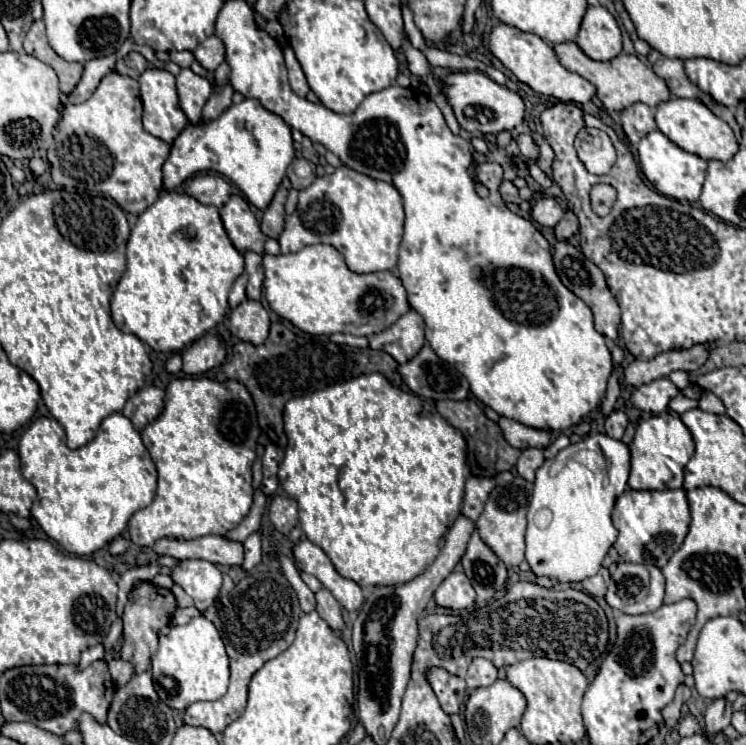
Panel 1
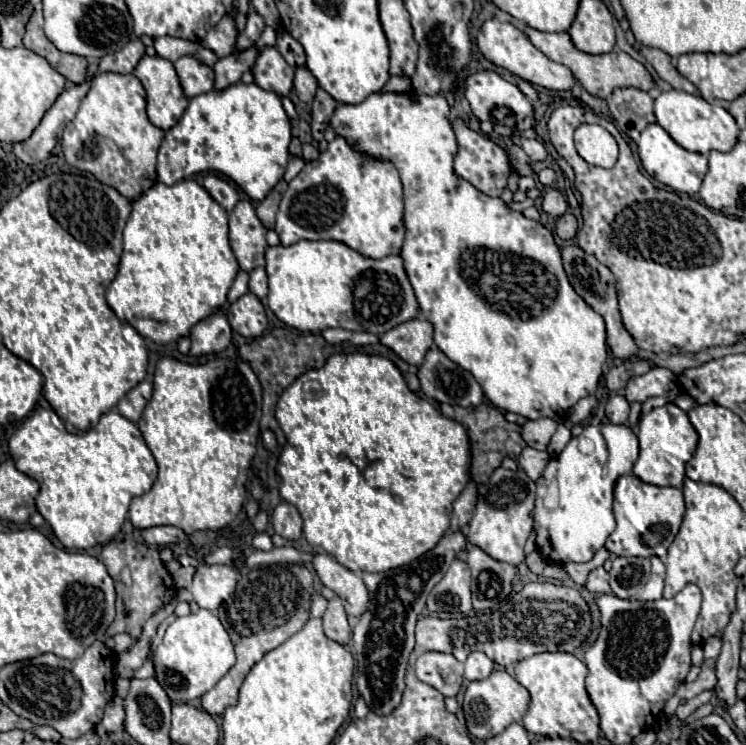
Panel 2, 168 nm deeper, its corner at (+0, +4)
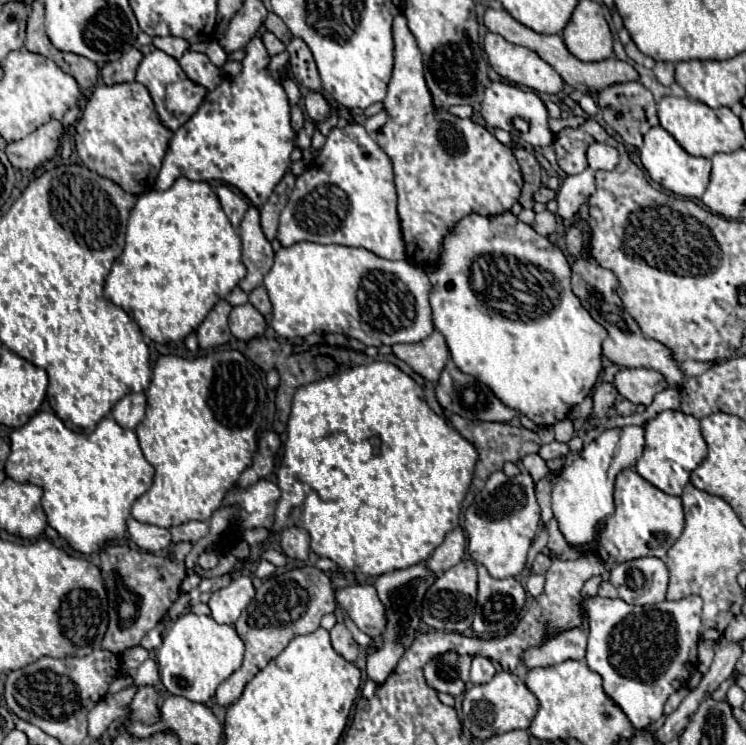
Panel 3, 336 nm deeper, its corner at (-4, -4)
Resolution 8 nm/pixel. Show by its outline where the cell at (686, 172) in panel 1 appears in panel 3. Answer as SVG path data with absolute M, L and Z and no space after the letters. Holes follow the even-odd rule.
M652 127L644 135L644 147L640 149L640 159L648 175L660 183L664 189L672 191L674 195L688 197L688 199L700 199L708 181L710 181L710 159L706 157L694 157L686 153L678 141L662 127Z

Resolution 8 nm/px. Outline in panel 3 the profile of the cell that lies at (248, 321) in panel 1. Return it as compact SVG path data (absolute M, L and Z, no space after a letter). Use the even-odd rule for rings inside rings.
M250 303L232 307L228 323L230 323L230 333L242 341L250 341L254 337L260 337L266 331L264 317Z

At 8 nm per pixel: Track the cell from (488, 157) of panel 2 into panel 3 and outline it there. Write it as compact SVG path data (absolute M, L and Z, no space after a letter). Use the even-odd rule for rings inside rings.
M398 15L394 19L394 73L382 105L388 113L388 121L376 131L376 141L380 149L392 159L398 191L398 219L406 243L406 257L412 265L428 269L440 265L442 241L450 231L454 231L460 219L472 213L492 217L512 209L522 191L520 165L512 149L502 145L484 125L474 123L472 119L454 117L446 109L434 105L432 93L424 81L422 53L416 45L414 35L410 35L410 29L406 27L404 15Z

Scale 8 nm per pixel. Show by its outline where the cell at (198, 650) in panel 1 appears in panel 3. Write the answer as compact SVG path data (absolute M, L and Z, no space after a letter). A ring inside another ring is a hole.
M186 613L164 635L164 645L158 651L158 671L172 695L182 695L194 703L208 703L216 695L216 687L242 665L242 657L244 641L232 625L220 625L210 615Z

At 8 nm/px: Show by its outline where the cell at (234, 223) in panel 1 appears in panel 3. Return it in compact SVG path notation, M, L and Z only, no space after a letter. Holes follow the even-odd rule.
M250 207L240 223L240 239L242 239L242 263L246 265L248 273L238 283L244 293L262 285L264 275L270 271L274 261L274 251L270 241L264 237L260 227L260 213L256 207Z

